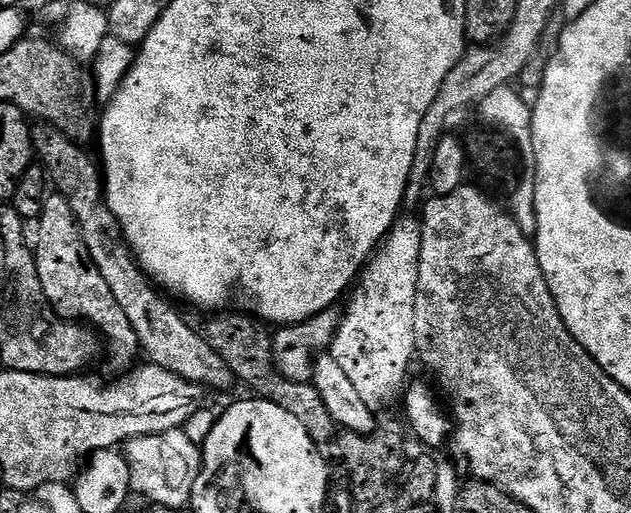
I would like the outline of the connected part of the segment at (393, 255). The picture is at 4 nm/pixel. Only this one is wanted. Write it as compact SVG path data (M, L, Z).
M399 218L361 272L349 296L350 308L341 316L336 337L328 348L328 354L344 369L361 400L373 409L386 407L397 395L399 398L403 394L410 362L416 359L414 306L420 277L421 244L421 222L417 218Z

